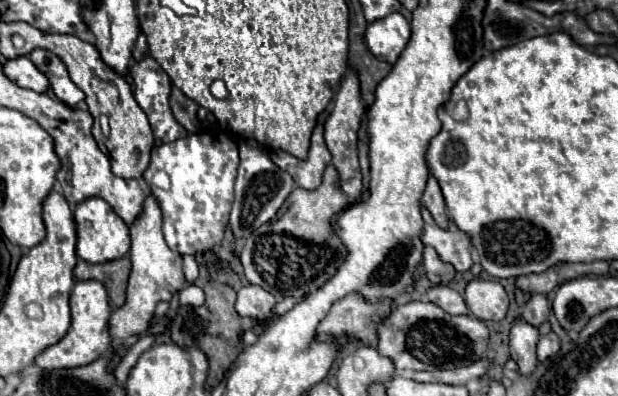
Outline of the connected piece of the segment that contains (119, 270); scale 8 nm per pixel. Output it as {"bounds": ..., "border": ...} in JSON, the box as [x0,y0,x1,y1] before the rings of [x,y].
{"bounds":[73,257,131,307],"border":[[[121,257],[115,261],[107,261],[107,263],[85,263],[85,261],[77,261],[73,275],[77,279],[97,279],[101,281],[111,297],[111,303],[115,307],[121,307],[125,303],[125,289],[127,289],[127,277],[131,271],[131,261],[129,257]]]}

